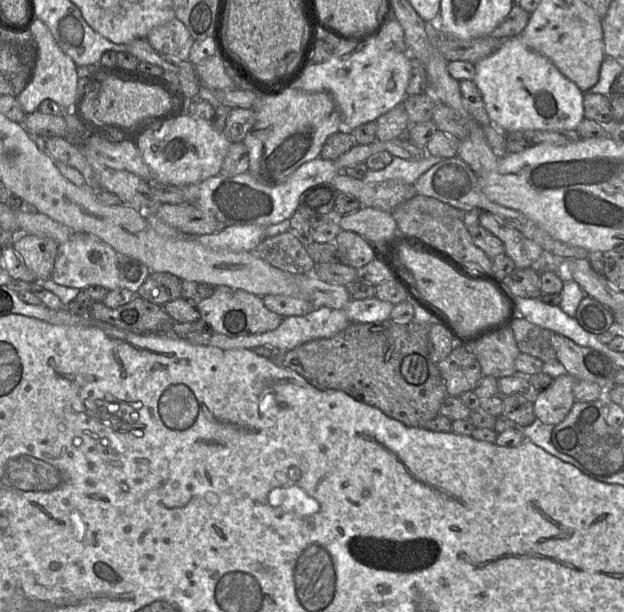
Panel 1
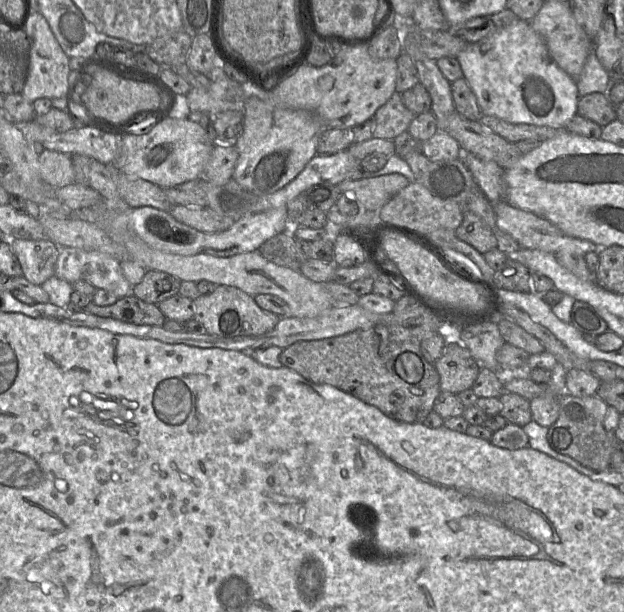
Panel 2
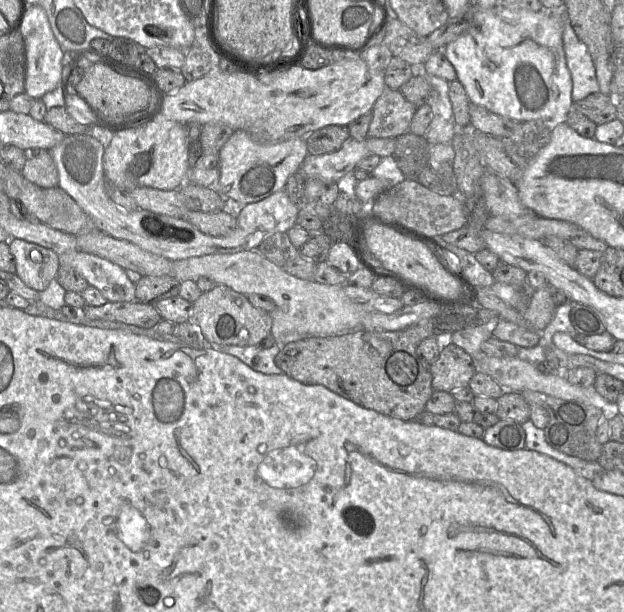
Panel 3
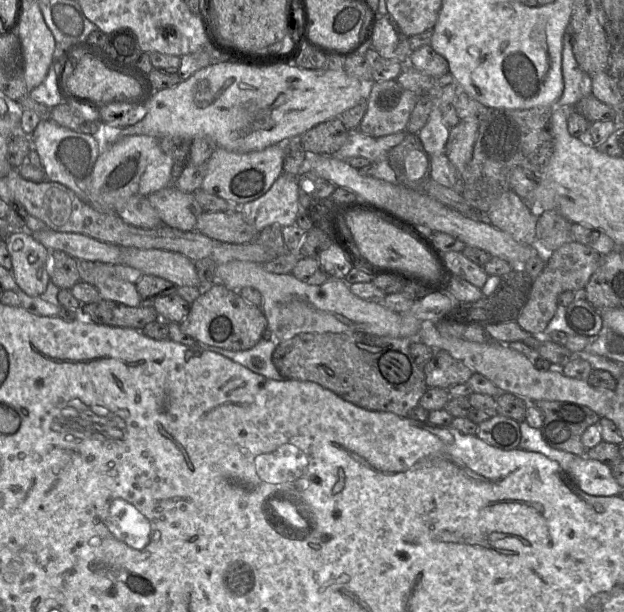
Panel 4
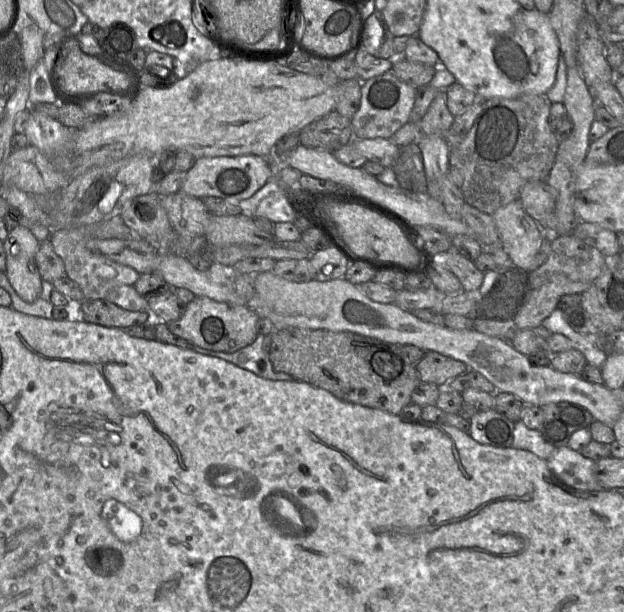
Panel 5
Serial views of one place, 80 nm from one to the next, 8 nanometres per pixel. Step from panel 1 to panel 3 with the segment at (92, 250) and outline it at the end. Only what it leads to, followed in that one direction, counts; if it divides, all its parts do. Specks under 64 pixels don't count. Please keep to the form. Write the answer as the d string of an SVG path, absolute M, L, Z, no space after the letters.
M76 250L59 255L60 266L68 266L81 274L89 285L96 287L108 302L134 302L136 298L136 283L126 275L125 269L97 255Z

